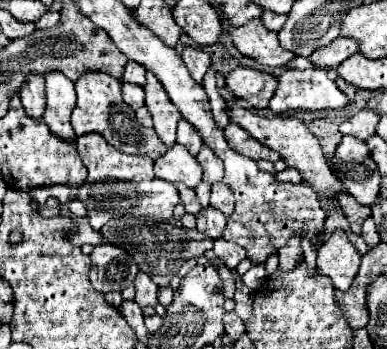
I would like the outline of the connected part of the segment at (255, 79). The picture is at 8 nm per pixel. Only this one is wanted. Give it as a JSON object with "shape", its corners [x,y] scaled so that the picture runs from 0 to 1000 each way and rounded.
{"shape":[[[618,189],[587,218],[587,252],[612,281],[638,287],[654,309],[695,304],[695,287],[711,269],[711,241],[721,241],[721,229],[705,212],[643,189]]]}

